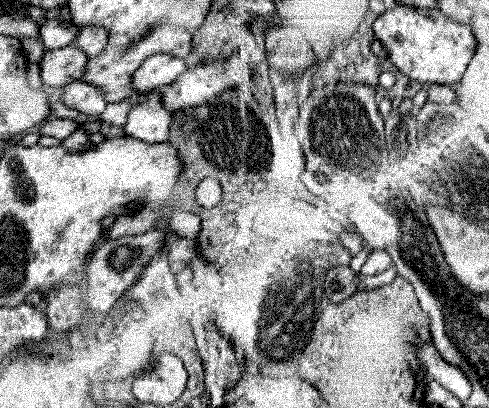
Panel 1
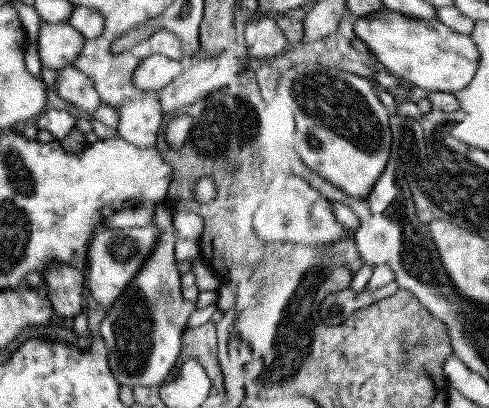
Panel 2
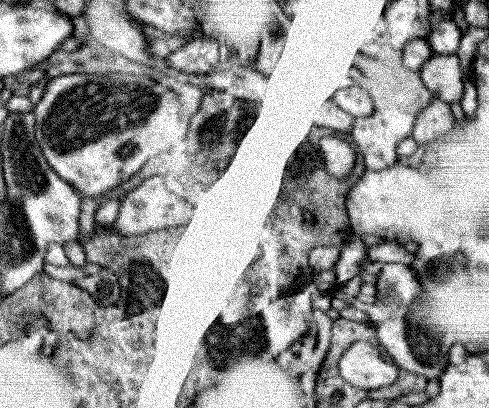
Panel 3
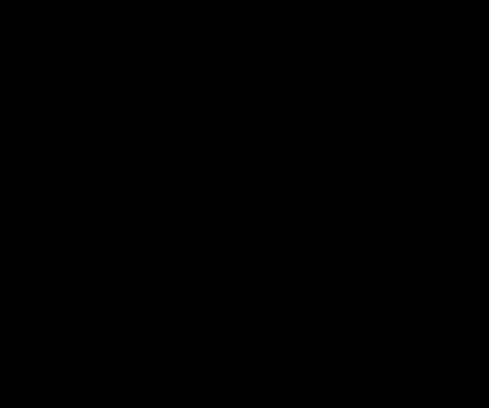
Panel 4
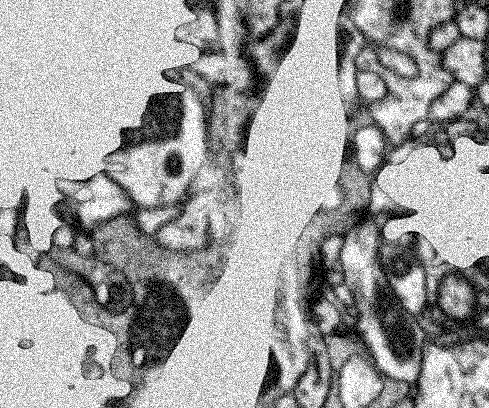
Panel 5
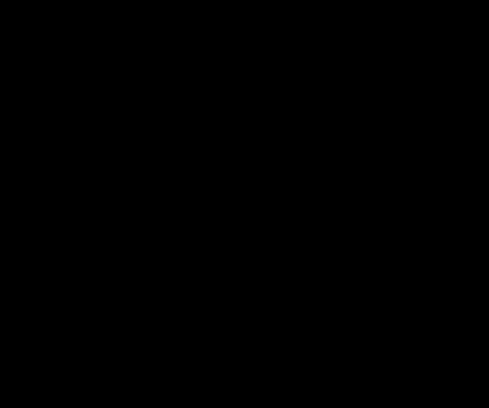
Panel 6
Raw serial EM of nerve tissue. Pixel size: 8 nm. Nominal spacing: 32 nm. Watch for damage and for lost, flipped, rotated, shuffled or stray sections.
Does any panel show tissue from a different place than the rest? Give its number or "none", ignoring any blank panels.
none

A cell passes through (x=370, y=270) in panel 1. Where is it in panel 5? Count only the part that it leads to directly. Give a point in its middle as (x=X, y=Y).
(x=65, y=235)

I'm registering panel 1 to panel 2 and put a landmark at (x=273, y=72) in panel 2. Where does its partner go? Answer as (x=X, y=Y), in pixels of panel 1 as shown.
(x=290, y=92)

